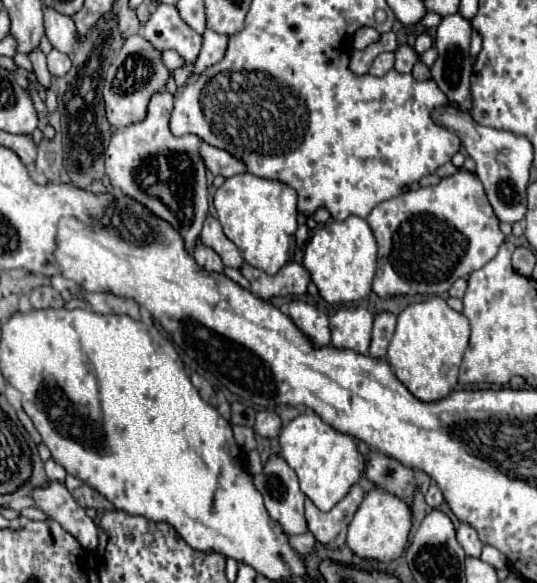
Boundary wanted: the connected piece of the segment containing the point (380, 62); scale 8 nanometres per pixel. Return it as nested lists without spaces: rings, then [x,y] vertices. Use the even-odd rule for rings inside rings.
[[[382,52],[376,56],[376,60],[370,66],[372,76],[384,76],[394,68],[394,52]]]

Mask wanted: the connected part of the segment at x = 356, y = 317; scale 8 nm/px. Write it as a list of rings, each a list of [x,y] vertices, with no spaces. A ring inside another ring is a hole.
[[[342,308],[330,318],[332,346],[366,354],[370,348],[372,314],[366,308]]]

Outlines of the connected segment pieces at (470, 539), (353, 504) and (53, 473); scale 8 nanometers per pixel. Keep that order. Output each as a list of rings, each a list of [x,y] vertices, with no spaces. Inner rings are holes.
[[[460,524],[458,528],[458,542],[460,546],[464,548],[466,556],[472,556],[472,558],[480,558],[480,552],[482,552],[482,542],[476,534],[476,530],[468,524]]]
[[[354,484],[350,488],[350,492],[328,512],[318,510],[312,500],[306,498],[306,522],[308,522],[308,530],[316,536],[318,542],[328,544],[330,548],[338,548],[342,544],[346,544],[346,530],[348,524],[354,516],[354,512],[358,510],[360,502],[364,498],[364,490]]]
[[[48,460],[48,462],[44,464],[44,468],[46,468],[46,476],[48,476],[48,480],[60,480],[60,482],[64,482],[64,478],[66,478],[66,470],[64,470],[62,466],[58,466],[54,460]]]

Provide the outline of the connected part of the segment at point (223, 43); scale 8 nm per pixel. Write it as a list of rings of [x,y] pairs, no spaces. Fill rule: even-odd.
[[[206,30],[202,38],[204,38],[204,44],[202,44],[200,56],[196,60],[196,74],[202,74],[202,70],[220,62],[224,58],[226,46],[228,46],[228,36],[214,34],[212,30]]]

